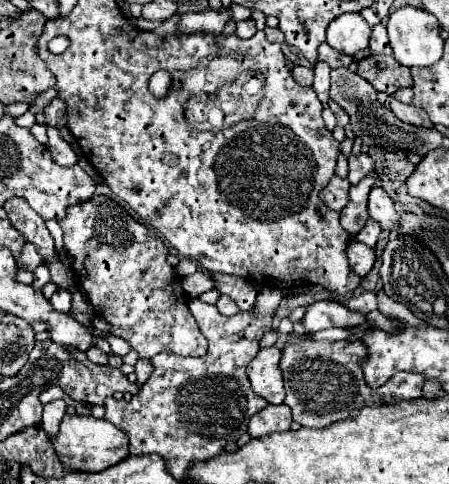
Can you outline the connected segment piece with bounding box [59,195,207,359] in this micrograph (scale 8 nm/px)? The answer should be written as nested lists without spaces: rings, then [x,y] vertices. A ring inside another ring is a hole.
[[[95,195],[85,203],[69,207],[67,217],[59,221],[59,225],[63,229],[65,249],[69,251],[73,261],[71,267],[75,273],[75,283],[89,297],[89,303],[95,309],[95,313],[109,321],[113,335],[125,339],[139,353],[139,357],[147,359],[161,351],[169,351],[183,357],[205,355],[205,337],[201,335],[195,319],[189,317],[187,303],[181,299],[185,295],[181,287],[181,277],[167,263],[167,247],[149,227],[135,221],[121,205],[117,205],[105,195]]]

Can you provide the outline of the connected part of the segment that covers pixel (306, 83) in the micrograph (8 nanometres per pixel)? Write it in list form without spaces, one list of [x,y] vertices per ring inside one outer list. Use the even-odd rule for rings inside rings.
[[[295,67],[293,69],[293,79],[299,83],[299,85],[303,85],[303,87],[311,87],[313,85],[313,71],[311,69],[307,69],[307,67]]]

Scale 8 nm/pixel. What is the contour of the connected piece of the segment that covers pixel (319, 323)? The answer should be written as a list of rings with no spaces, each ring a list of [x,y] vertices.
[[[317,301],[307,305],[305,315],[301,319],[307,333],[329,329],[329,327],[355,327],[361,325],[365,317],[333,303],[333,301]]]

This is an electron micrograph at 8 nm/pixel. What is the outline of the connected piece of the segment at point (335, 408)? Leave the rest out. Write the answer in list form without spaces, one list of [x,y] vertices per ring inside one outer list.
[[[293,341],[283,349],[281,371],[285,381],[285,405],[293,413],[293,421],[301,427],[321,429],[335,421],[347,419],[351,409],[359,407],[379,407],[397,401],[417,401],[421,399],[423,375],[417,373],[397,373],[389,383],[373,391],[359,367],[359,359],[365,357],[365,345],[361,341]]]

